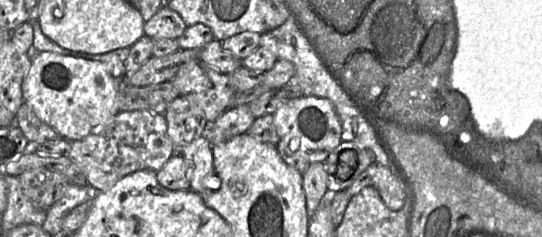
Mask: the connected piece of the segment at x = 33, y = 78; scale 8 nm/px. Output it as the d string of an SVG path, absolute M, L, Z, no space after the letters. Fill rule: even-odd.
M51 52L35 53L22 83L24 102L69 142L82 140L114 120L120 113L118 92L119 80L101 62Z

